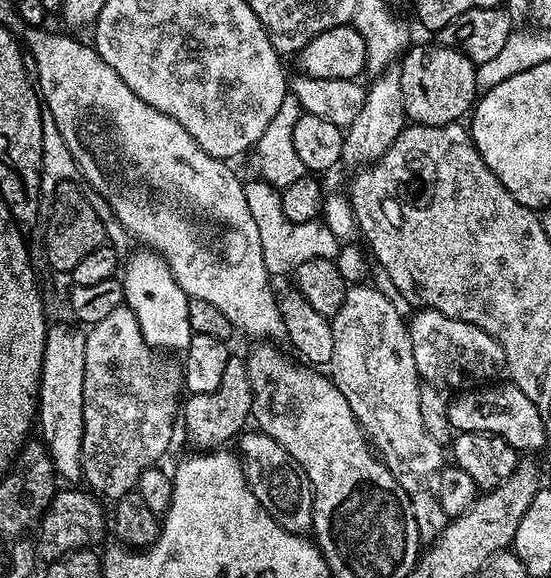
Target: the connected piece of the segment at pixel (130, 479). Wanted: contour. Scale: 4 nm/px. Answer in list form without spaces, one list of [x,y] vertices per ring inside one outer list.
[[[122,305],[111,310],[107,317],[104,317],[98,323],[92,324],[88,328],[89,336],[83,339],[83,370],[81,372],[81,474],[84,482],[87,484],[90,492],[98,496],[107,498],[110,501],[116,501],[123,498],[124,495],[130,494],[136,488],[140,474],[148,467],[160,464],[161,458],[165,455],[165,450],[169,447],[169,442],[173,439],[173,422],[179,419],[179,399],[177,403],[177,394],[183,391],[183,375],[173,363],[160,363],[152,347],[145,343],[143,333],[140,332],[139,321],[135,313],[126,305]]]

